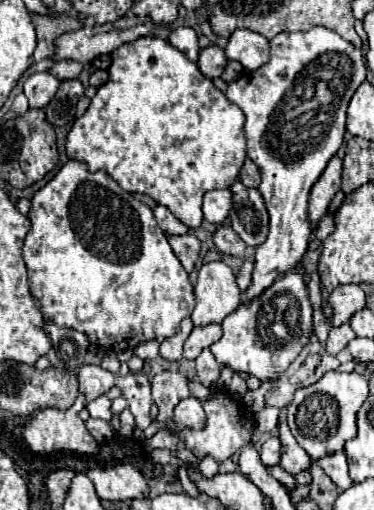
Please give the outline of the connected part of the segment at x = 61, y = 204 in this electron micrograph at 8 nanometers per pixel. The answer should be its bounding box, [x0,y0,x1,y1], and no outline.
[23,160,195,352]

